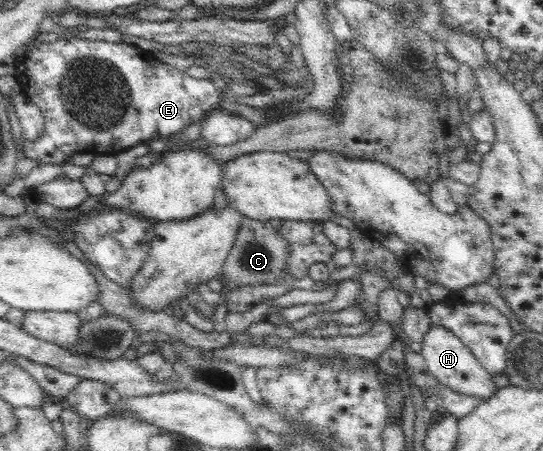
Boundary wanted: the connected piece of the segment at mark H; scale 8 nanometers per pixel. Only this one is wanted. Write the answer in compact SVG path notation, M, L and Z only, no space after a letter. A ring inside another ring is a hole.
M432 324L430 329L426 331L423 341L421 342L421 355L424 357L426 364L428 364L428 372L432 373L438 379L439 383L457 391L464 395L477 395L486 400L492 393L498 389L492 382L490 373L474 358L470 349L445 326Z

